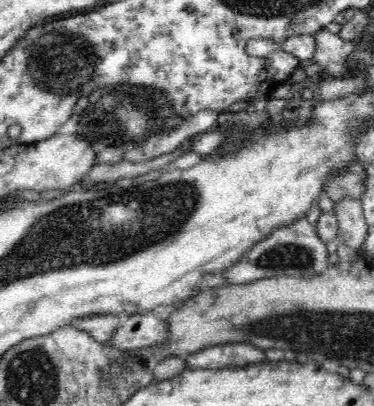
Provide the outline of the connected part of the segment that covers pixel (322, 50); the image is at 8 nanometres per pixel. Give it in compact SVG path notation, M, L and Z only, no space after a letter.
M326 28L314 34L316 39L316 50L312 61L322 67L322 71L327 72L333 78L342 78L349 76L350 67L346 65L351 63L348 56L355 50L358 50L358 40L347 41L342 39L338 33L332 34Z

